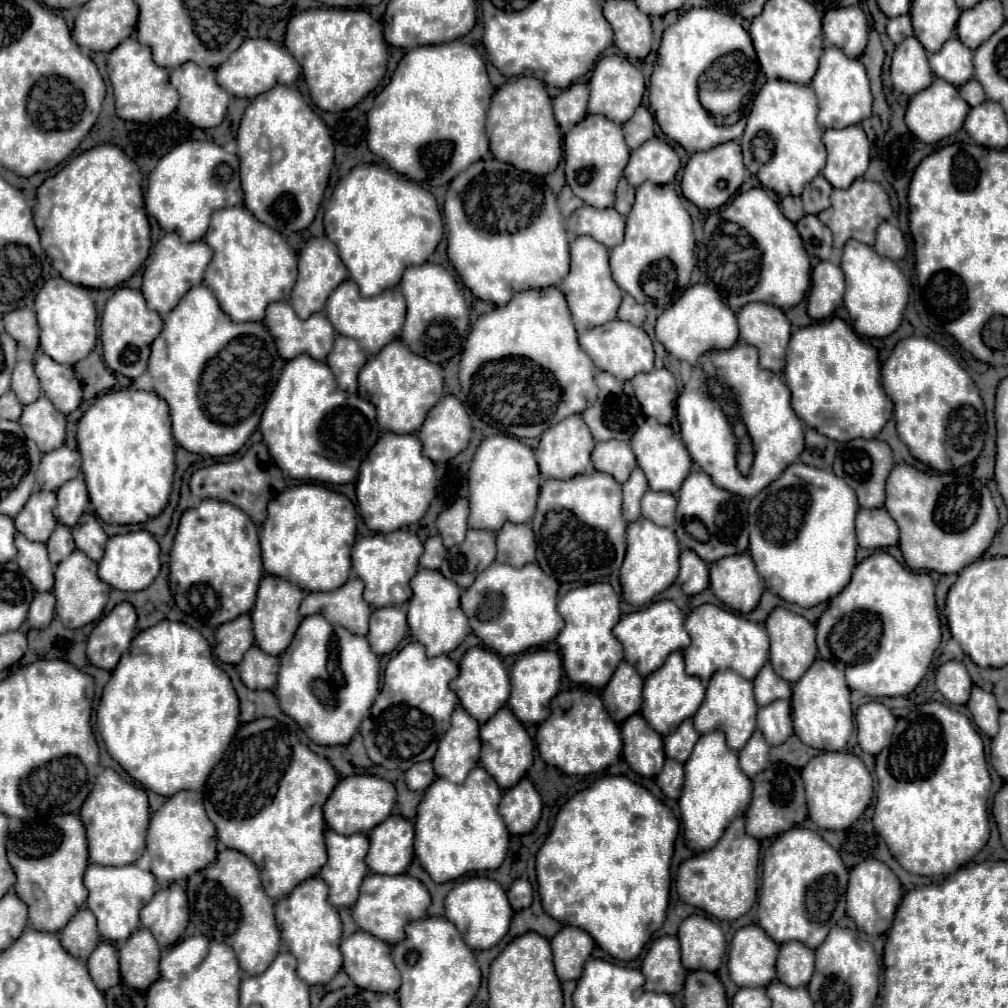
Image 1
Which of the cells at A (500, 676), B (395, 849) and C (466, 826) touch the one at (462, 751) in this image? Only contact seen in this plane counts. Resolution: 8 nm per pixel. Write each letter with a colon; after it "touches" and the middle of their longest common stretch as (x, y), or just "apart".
A: touches (469, 714)
B: apart
C: touches (453, 781)

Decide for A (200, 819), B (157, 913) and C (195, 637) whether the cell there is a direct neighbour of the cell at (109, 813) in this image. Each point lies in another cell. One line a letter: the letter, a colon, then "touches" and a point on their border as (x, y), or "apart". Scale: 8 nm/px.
A: touches (147, 832)
B: apart
C: touches (139, 785)

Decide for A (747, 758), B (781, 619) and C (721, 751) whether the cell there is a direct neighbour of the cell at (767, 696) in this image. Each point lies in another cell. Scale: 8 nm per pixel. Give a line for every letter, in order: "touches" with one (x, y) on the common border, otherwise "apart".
A: apart
B: touches (778, 674)
C: apart

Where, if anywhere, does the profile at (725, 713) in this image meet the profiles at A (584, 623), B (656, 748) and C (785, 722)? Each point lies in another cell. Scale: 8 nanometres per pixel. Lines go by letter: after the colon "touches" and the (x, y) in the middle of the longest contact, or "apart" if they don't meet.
A: apart
B: apart
C: touches (756, 717)

